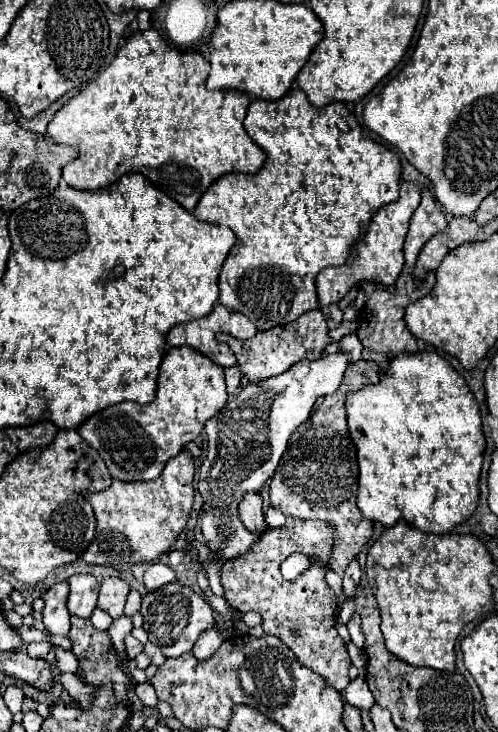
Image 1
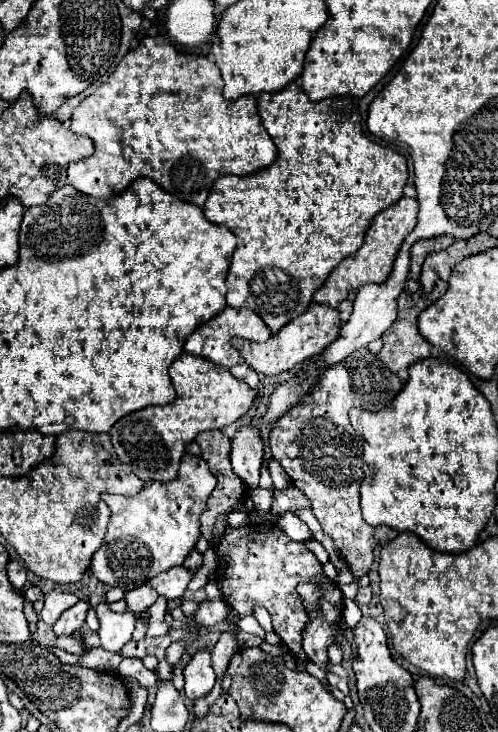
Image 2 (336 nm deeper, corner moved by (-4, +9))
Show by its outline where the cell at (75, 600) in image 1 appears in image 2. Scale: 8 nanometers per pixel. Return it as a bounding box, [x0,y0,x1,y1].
[53,599,89,637]

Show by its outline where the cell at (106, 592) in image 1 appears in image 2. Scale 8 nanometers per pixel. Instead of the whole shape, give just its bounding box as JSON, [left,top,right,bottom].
[97,603,135,651]

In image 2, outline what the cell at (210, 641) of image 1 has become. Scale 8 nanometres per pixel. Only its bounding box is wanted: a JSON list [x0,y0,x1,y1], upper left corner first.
[183,651,215,701]

